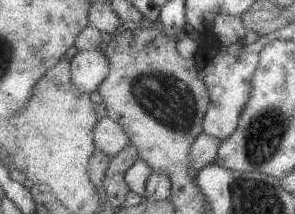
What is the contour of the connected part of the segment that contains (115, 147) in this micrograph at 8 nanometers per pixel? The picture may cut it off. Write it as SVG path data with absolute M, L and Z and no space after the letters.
M107 115L101 118L95 128L95 143L97 143L97 151L112 157L131 144L131 139L125 127Z

